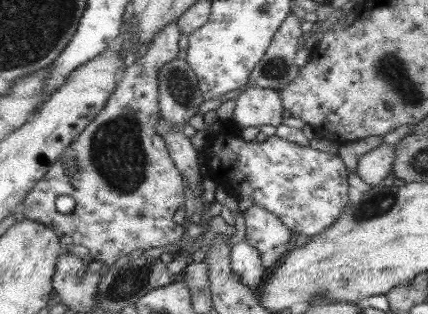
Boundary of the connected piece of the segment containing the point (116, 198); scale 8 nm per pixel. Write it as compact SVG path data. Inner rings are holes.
M170 22L164 26L153 40L149 41L145 54L129 65L120 77L117 86L102 111L84 128L84 131L64 150L57 161L57 167L47 172L32 192L21 204L20 211L25 219L38 221L54 229L62 246L82 245L92 254L92 261L113 266L121 257L129 256L132 251L141 249L146 252L178 243L187 234L184 225L174 223L174 215L186 205L183 178L170 157L164 138L155 132L154 126L160 121L158 101L157 71L160 66L177 57L179 25ZM71 165L75 172L71 174ZM60 196L70 196L76 200L76 207L68 215L59 214L55 201Z

